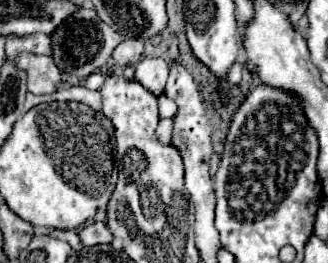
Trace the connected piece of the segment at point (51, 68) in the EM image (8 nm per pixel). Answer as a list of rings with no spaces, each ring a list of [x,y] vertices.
[[[21,52],[17,58],[19,70],[27,72],[27,88],[33,94],[53,94],[61,82],[61,72],[51,56]]]

